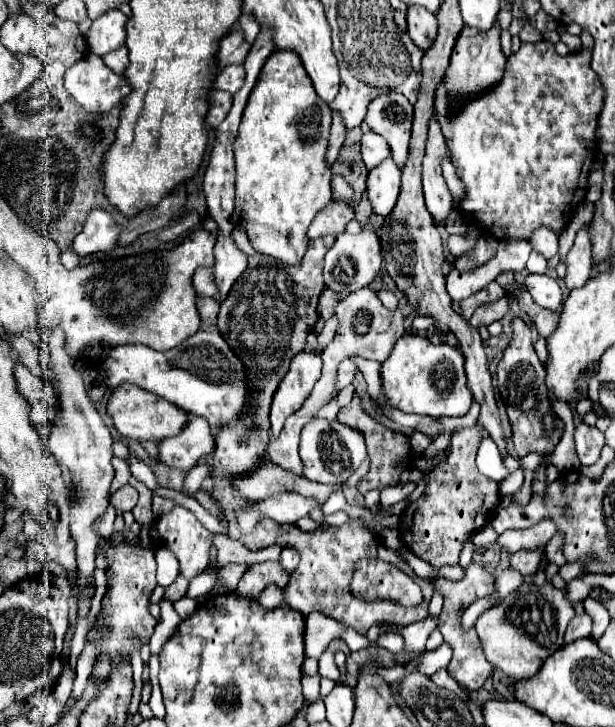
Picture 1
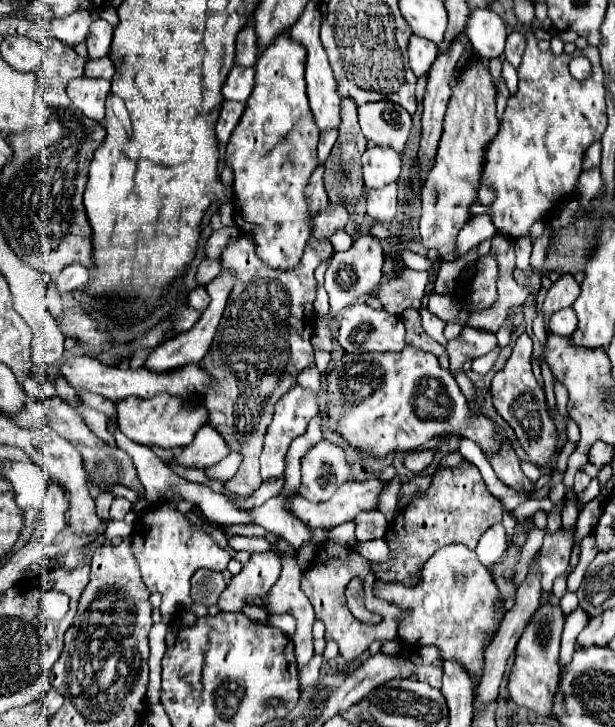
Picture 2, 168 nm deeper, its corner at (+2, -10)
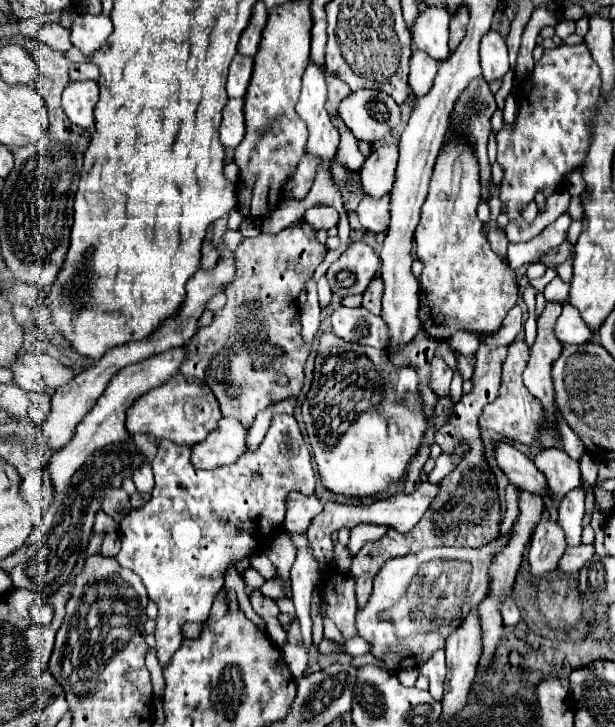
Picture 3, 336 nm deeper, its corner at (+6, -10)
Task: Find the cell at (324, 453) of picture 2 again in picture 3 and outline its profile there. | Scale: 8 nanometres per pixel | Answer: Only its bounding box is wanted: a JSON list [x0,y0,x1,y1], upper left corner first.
[282,493,322,535]

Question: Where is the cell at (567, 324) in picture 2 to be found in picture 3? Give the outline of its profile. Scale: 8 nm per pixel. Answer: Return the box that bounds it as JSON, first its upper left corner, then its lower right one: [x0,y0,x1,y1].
[556,303,596,345]

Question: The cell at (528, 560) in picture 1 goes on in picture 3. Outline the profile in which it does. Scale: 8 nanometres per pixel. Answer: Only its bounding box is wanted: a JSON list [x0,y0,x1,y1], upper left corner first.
[558,545,594,573]

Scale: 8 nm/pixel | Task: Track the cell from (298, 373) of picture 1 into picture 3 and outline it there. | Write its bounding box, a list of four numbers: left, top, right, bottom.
[116,415,316,667]

